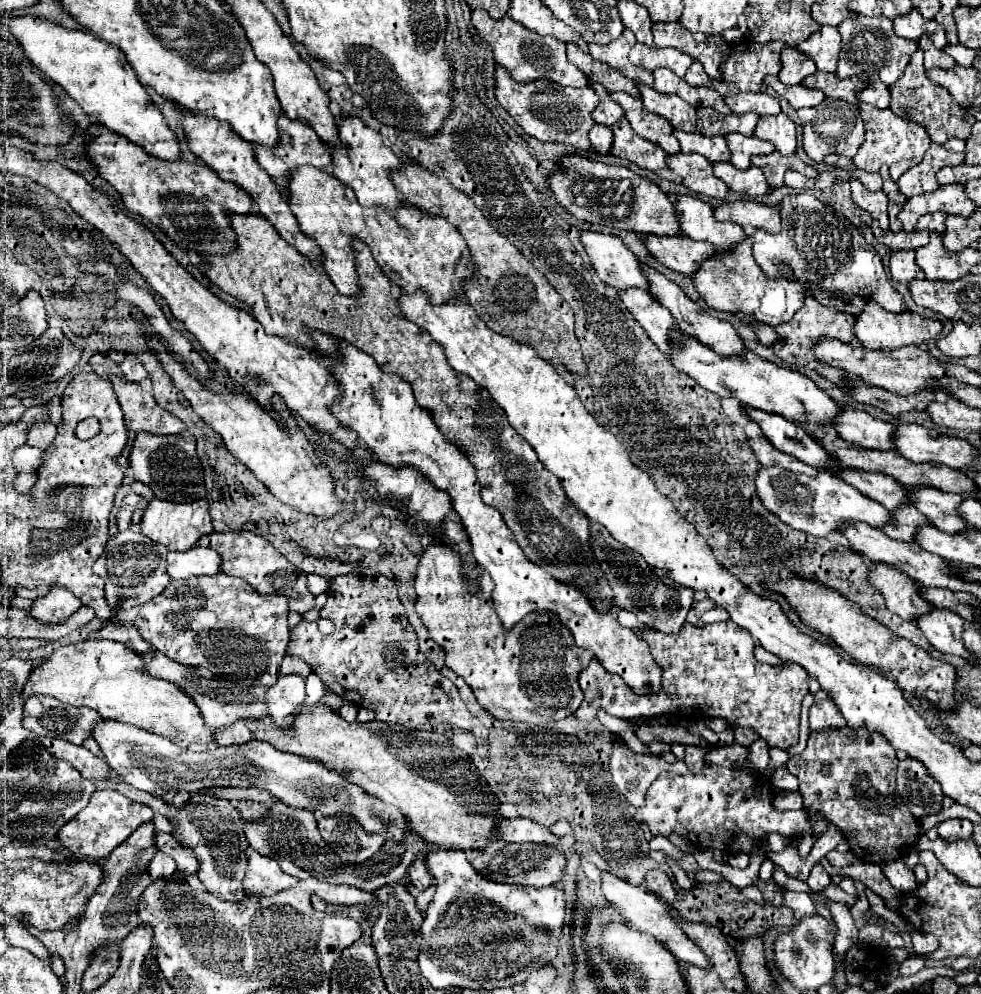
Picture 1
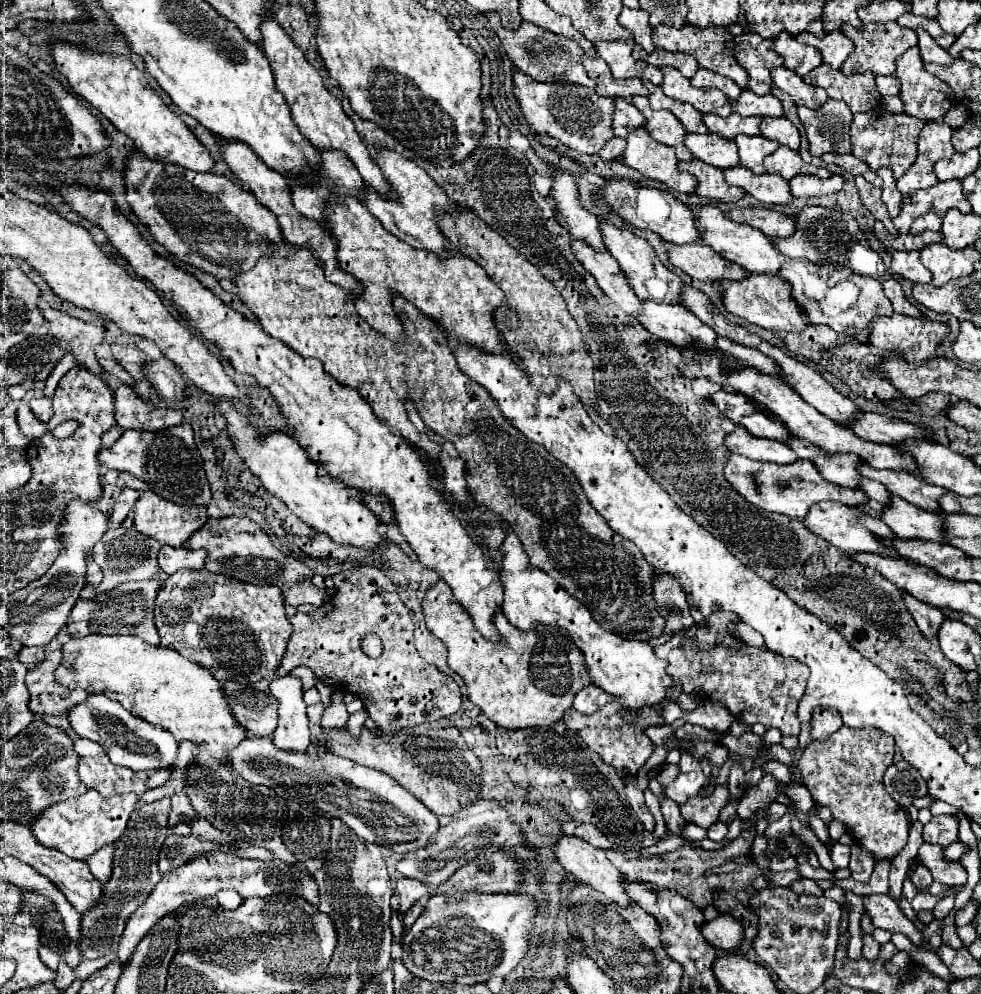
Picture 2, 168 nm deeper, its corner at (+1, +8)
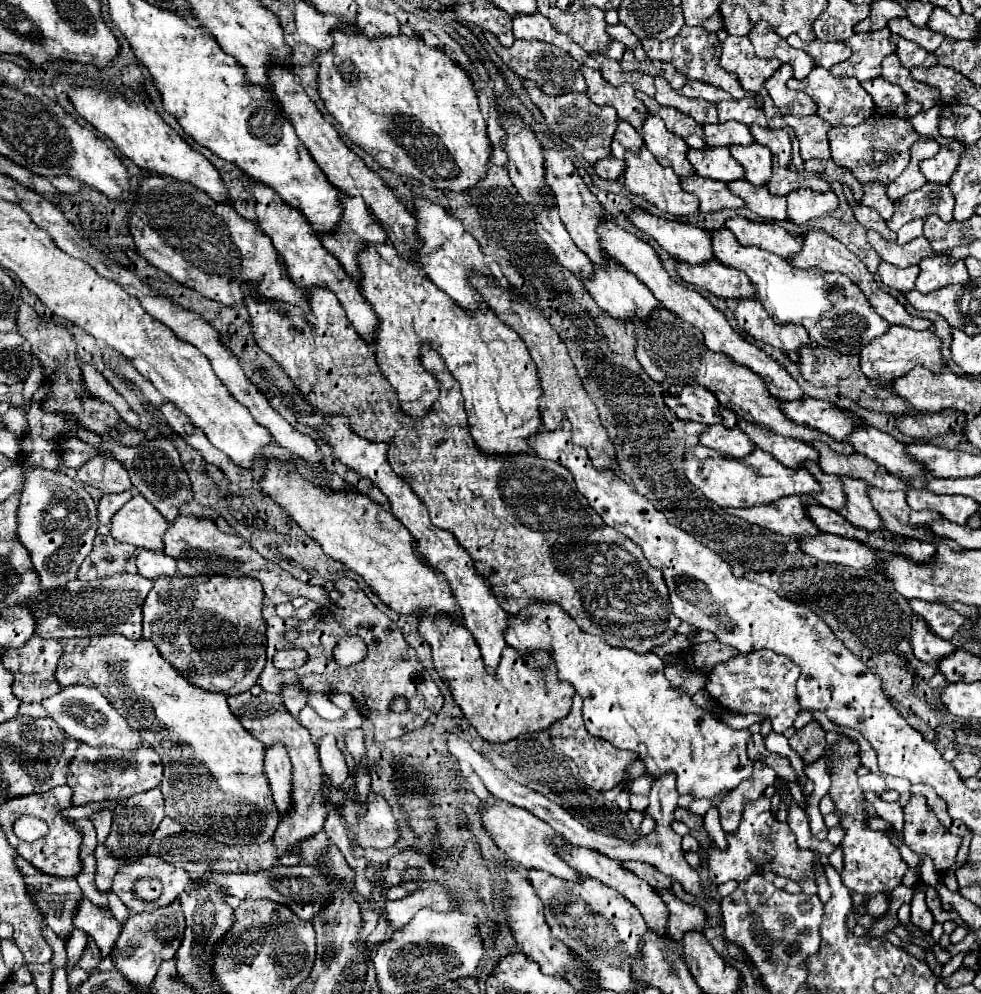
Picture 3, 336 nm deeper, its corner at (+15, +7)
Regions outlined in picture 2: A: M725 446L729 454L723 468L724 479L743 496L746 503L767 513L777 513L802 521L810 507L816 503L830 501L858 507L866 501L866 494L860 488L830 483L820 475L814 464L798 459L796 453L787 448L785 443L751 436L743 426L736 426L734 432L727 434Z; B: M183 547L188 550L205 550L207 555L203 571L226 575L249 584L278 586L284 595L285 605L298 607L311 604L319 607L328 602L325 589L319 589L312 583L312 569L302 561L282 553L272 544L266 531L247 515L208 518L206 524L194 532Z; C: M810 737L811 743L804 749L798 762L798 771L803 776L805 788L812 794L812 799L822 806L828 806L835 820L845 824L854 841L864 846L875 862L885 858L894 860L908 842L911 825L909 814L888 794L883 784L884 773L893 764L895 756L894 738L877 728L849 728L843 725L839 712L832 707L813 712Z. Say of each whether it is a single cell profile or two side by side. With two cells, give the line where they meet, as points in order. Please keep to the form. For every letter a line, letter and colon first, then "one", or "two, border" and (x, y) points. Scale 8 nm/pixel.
A: two, border (729, 453), (740, 453), (751, 459), (773, 461), (775, 463), (792, 463), (798, 459)
B: one
C: two, border (843, 725), (825, 739), (811, 741)

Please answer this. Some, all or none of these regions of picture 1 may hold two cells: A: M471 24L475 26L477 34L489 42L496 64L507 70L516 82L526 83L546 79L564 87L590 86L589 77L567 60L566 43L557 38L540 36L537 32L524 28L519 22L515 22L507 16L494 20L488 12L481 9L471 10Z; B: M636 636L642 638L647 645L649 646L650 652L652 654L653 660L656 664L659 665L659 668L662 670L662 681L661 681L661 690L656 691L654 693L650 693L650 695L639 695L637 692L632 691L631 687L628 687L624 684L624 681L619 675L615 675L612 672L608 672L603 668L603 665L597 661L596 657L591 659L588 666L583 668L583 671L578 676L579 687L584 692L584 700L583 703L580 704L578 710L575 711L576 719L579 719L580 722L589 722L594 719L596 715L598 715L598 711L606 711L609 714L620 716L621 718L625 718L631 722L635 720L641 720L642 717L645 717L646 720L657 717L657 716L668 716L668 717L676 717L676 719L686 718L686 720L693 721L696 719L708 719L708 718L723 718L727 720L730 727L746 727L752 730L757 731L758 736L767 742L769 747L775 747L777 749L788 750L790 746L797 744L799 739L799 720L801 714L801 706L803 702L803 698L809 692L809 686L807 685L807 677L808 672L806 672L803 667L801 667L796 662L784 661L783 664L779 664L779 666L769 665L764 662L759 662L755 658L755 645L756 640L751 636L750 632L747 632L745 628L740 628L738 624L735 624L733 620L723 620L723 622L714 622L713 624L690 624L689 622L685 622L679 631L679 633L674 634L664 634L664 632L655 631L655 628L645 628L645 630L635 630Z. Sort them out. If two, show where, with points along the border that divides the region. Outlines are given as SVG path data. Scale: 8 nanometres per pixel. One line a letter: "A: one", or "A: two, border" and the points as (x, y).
A: one
B: one

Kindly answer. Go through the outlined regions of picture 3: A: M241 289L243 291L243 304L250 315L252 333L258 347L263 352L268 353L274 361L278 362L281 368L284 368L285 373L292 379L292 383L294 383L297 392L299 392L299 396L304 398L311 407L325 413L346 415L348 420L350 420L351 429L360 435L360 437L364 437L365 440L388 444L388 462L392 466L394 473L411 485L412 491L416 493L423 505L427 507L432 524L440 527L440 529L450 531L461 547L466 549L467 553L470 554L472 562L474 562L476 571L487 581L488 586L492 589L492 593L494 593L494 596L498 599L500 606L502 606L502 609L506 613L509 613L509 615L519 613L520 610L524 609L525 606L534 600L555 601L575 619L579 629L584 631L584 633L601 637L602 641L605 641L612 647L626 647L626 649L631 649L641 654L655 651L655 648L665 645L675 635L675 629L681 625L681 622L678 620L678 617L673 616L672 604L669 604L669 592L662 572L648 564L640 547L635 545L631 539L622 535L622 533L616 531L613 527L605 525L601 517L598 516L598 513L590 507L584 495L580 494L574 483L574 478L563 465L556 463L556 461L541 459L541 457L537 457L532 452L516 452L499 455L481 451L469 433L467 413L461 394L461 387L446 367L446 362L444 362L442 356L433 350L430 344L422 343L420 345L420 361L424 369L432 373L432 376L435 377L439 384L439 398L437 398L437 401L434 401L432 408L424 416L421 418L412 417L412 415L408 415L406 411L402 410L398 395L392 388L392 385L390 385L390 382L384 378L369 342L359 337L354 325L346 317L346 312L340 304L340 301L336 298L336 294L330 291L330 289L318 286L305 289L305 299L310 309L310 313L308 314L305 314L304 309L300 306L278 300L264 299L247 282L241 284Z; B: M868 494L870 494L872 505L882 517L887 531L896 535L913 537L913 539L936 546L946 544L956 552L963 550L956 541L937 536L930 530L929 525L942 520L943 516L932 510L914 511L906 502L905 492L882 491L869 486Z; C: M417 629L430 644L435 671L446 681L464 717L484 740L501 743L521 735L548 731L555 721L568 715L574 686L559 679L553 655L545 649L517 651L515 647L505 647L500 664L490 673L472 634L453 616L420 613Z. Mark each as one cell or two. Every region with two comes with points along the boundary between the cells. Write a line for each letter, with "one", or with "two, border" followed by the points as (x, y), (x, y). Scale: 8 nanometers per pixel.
A: one
B: one
C: one

